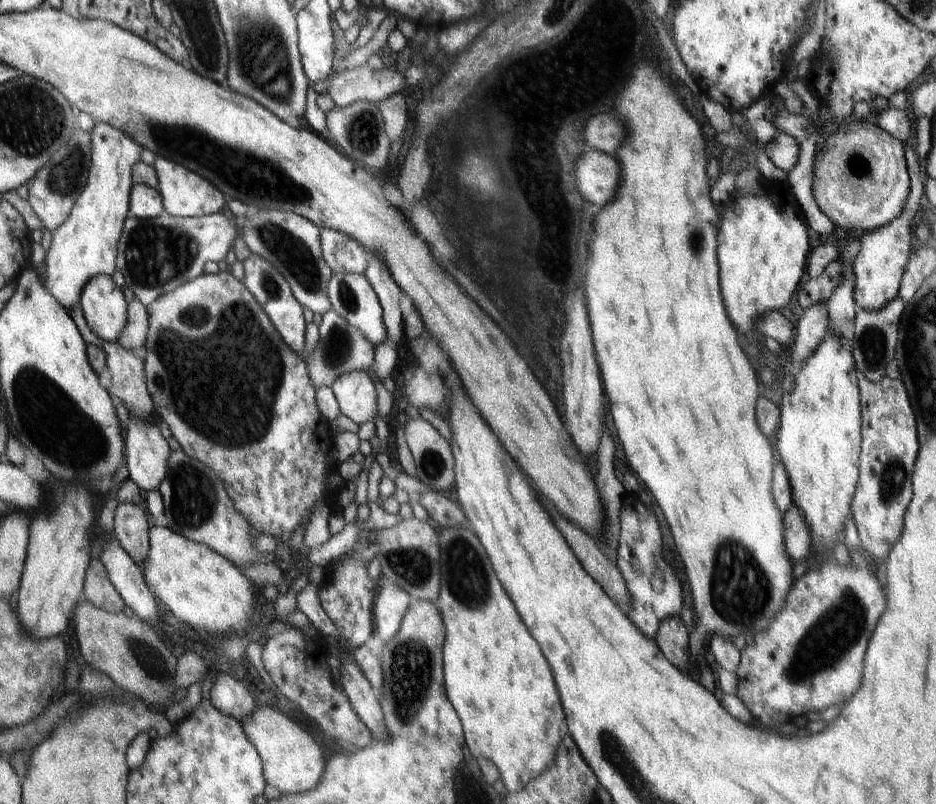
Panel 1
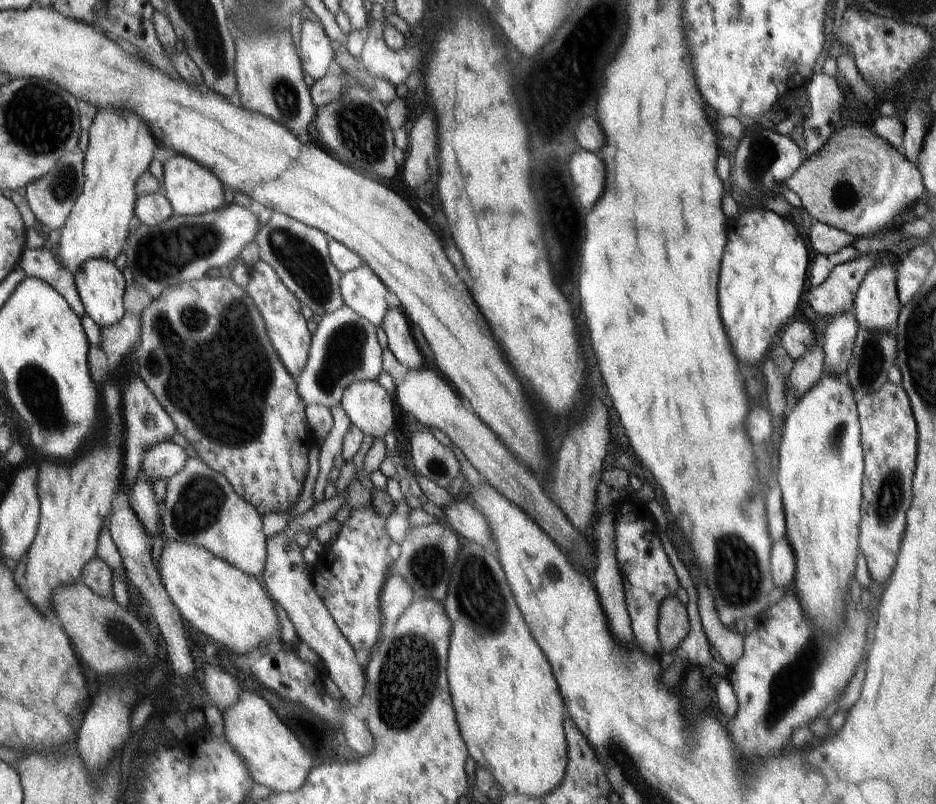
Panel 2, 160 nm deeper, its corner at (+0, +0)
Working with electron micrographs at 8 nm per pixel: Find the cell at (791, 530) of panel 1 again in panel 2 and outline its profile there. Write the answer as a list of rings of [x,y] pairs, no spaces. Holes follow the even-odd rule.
[[[785,538],[771,548],[770,574],[773,584],[778,588],[790,588],[796,572],[795,558]]]

